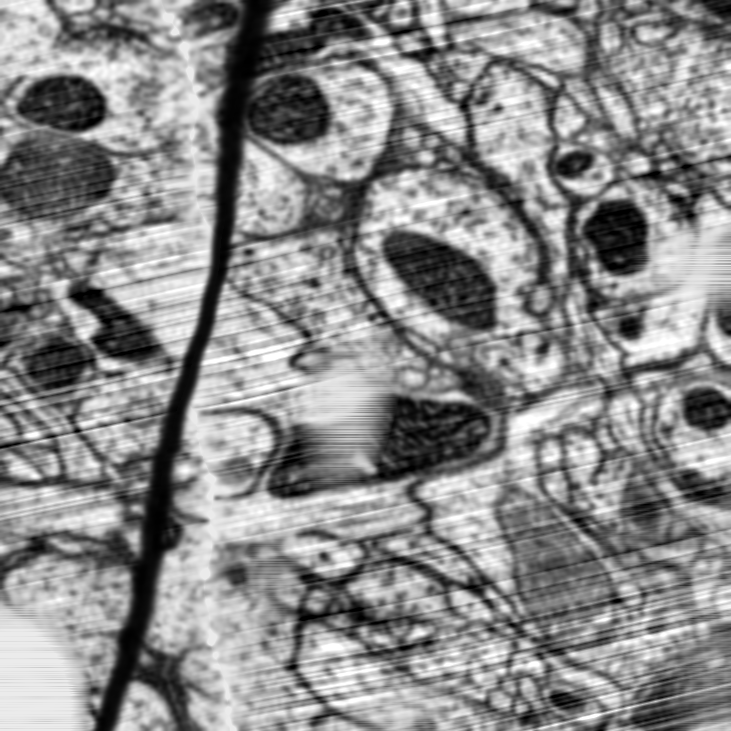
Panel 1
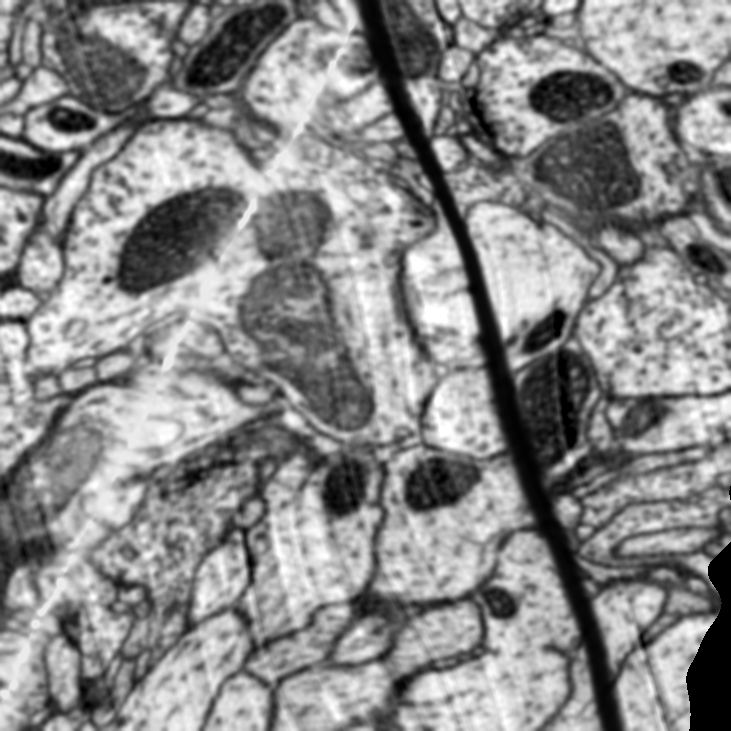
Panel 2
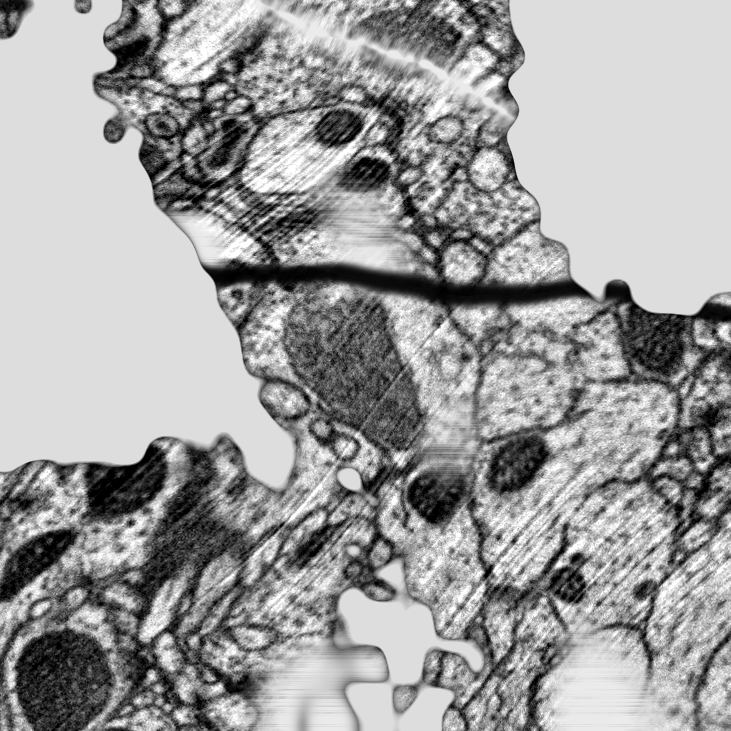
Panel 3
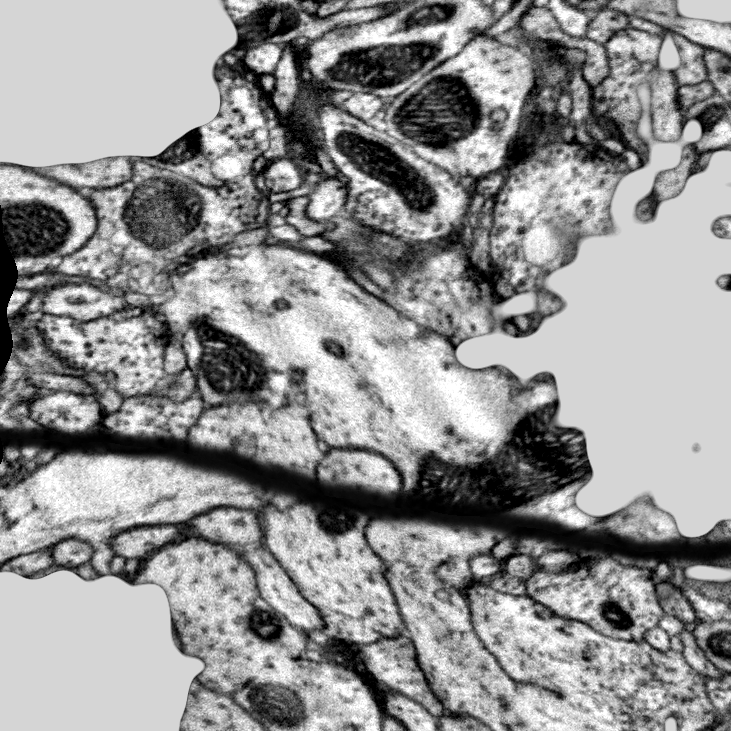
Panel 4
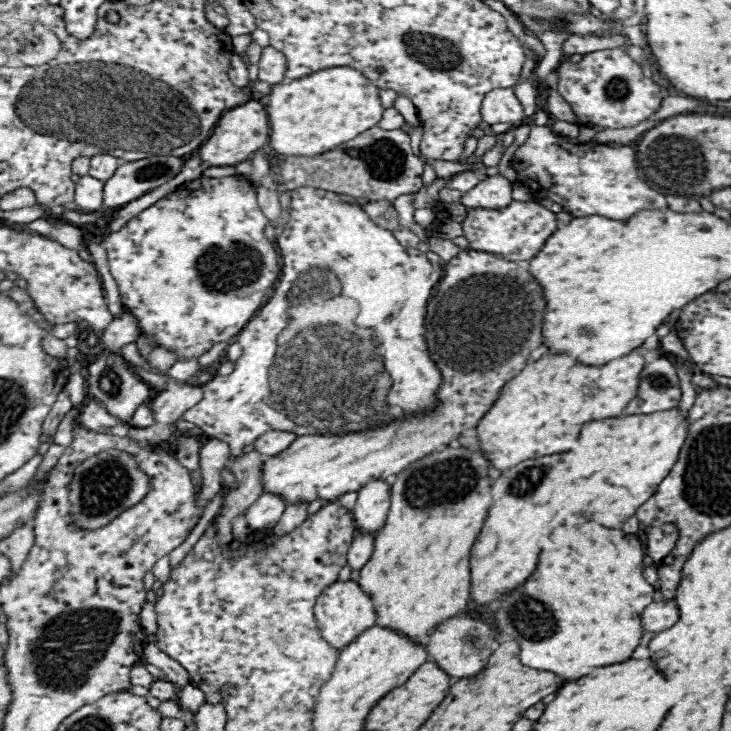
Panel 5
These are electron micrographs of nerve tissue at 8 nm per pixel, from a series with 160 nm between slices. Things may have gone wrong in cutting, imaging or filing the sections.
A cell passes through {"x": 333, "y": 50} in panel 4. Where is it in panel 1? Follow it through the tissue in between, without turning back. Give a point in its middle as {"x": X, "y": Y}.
{"x": 302, "y": 33}

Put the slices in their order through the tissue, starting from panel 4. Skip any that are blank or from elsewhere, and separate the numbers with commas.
4, 1, 2, 3, 5

